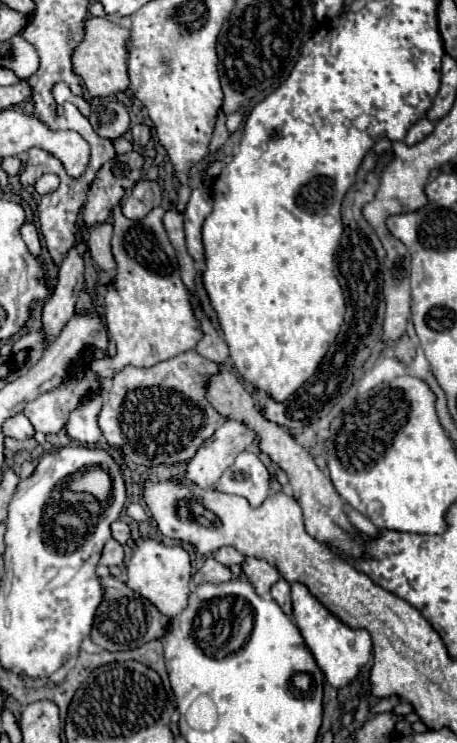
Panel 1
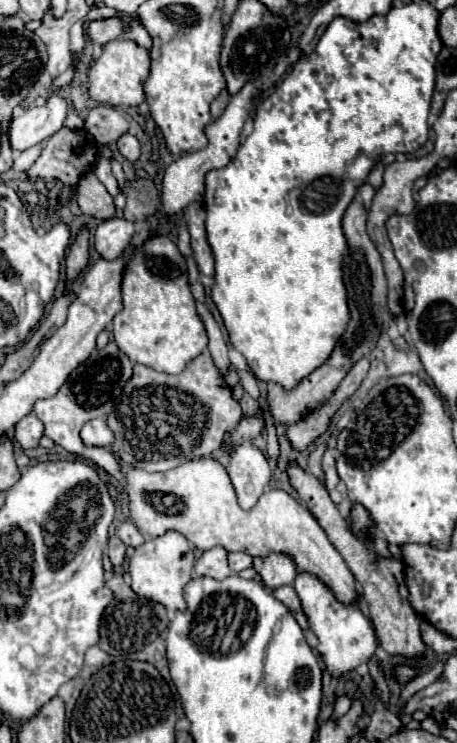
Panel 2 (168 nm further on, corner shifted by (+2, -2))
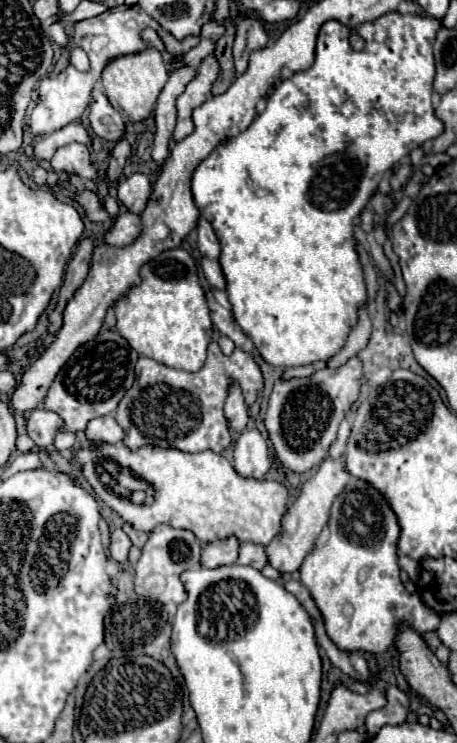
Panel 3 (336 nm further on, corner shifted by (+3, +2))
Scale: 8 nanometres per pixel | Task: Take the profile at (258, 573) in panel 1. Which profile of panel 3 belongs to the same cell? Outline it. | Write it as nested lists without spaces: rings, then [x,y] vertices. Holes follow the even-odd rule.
[[[326,458],[320,464],[318,472],[308,482],[302,484],[302,492],[300,492],[298,500],[290,506],[290,512],[282,520],[284,532],[266,546],[268,564],[274,566],[280,574],[292,574],[302,566],[306,554],[312,550],[314,540],[318,538],[322,526],[328,520],[328,510],[330,510],[334,498],[344,490],[348,478],[350,478],[350,474],[346,472],[346,468],[340,462]]]

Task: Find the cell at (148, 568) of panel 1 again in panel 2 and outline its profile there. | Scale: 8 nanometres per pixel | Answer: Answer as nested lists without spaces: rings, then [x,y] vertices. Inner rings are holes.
[[[173,530],[165,532],[163,536],[147,540],[139,548],[135,548],[135,554],[129,560],[131,588],[143,598],[159,602],[169,610],[185,610],[187,604],[183,598],[183,588],[191,580],[193,566],[195,566],[195,556],[187,538]]]

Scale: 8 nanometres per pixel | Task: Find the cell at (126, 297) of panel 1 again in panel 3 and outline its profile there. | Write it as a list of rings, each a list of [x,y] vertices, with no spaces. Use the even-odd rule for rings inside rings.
[[[184,248],[164,250],[140,268],[140,278],[140,286],[130,290],[128,296],[114,306],[118,334],[126,338],[140,356],[170,368],[200,370],[212,340],[212,322],[192,256]]]

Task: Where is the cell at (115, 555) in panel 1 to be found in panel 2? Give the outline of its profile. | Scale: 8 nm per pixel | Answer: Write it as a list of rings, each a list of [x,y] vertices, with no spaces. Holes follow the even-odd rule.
[[[111,536],[111,538],[109,538],[109,548],[107,548],[107,552],[109,552],[109,558],[111,558],[113,566],[121,566],[121,564],[123,564],[123,560],[125,560],[125,550],[127,550],[127,546],[125,546],[117,536]]]

